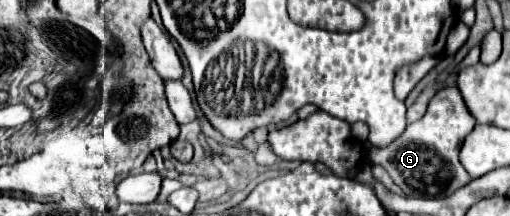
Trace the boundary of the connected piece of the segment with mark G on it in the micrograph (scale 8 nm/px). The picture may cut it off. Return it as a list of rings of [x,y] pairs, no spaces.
[[[457,86],[441,88],[429,102],[425,116],[407,124],[405,132],[387,148],[375,148],[365,142],[367,160],[387,170],[393,182],[411,198],[443,198],[471,182],[471,176],[459,162],[463,138],[475,128],[475,118],[467,110]]]

